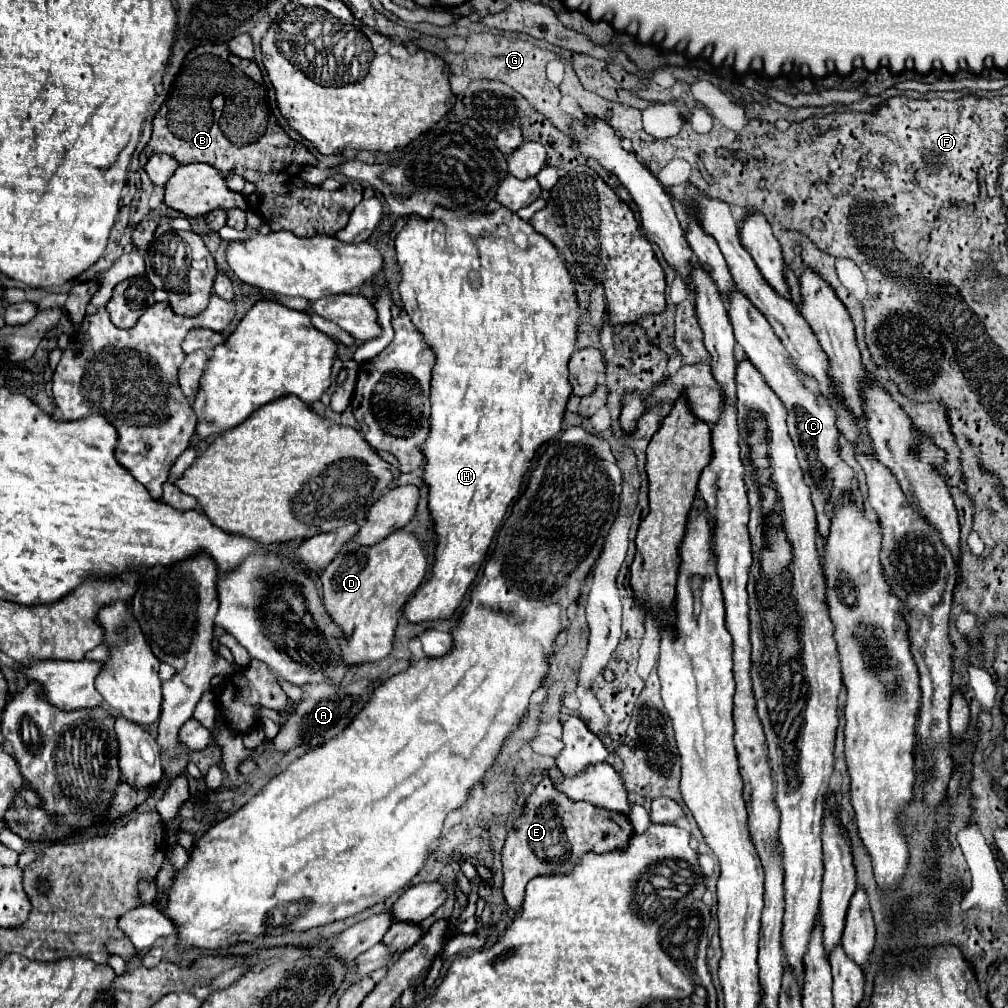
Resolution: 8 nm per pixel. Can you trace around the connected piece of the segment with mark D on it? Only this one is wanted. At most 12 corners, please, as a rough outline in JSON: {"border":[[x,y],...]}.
{"border":[[396,530],[322,572],[346,664],[392,650],[426,576],[424,544]]}

